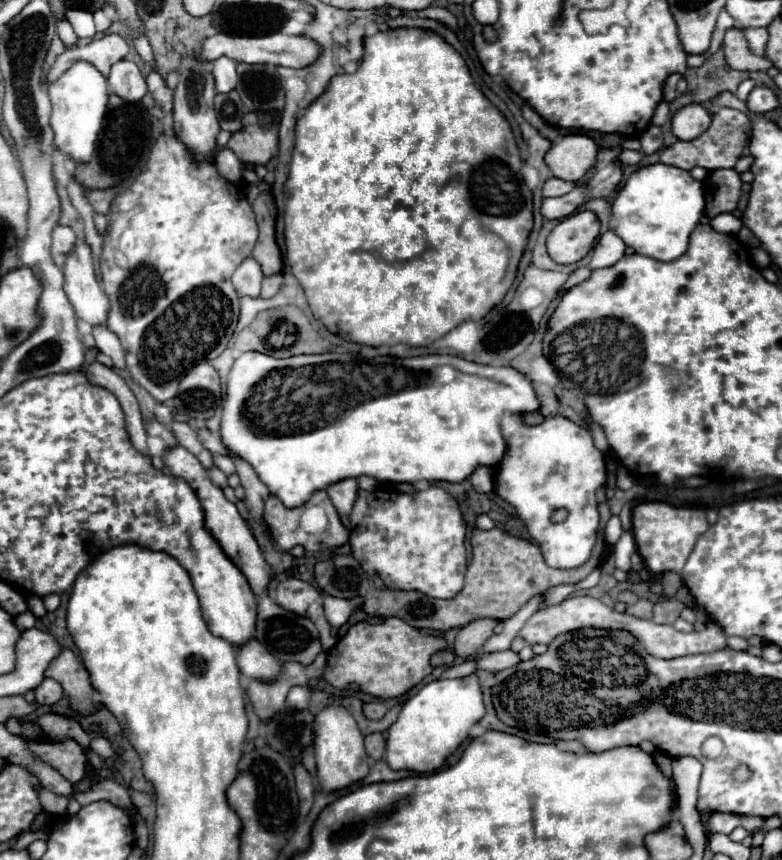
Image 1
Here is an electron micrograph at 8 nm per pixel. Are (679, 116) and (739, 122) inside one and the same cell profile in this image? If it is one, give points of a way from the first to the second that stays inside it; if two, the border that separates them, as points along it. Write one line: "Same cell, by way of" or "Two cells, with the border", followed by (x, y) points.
Two cells, with the border (678, 140), (689, 141), (702, 135), (710, 127), (713, 111)

